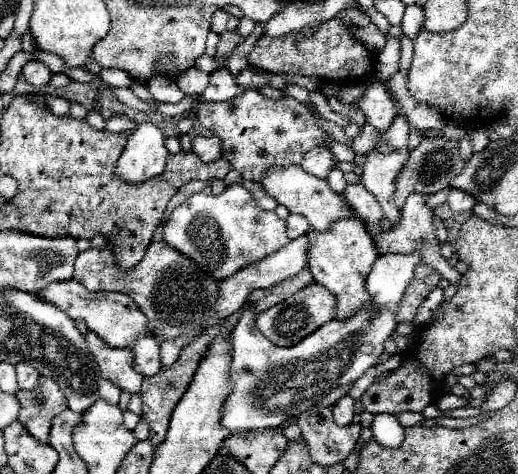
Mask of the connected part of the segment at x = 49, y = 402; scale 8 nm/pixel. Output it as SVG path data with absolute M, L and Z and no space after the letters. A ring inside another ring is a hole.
M41 375L37 387L31 391L19 391L17 399L21 403L19 421L35 439L47 443L53 417L67 409L67 399L61 387L51 377Z

